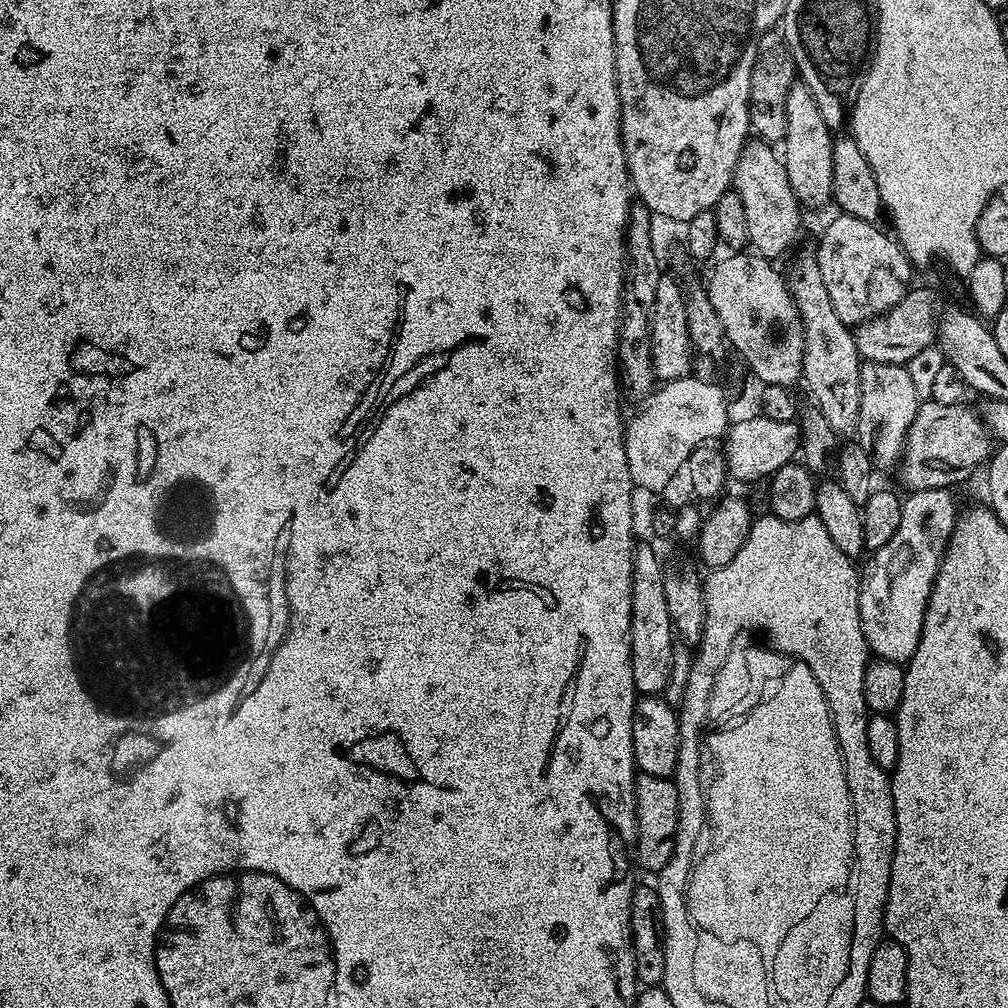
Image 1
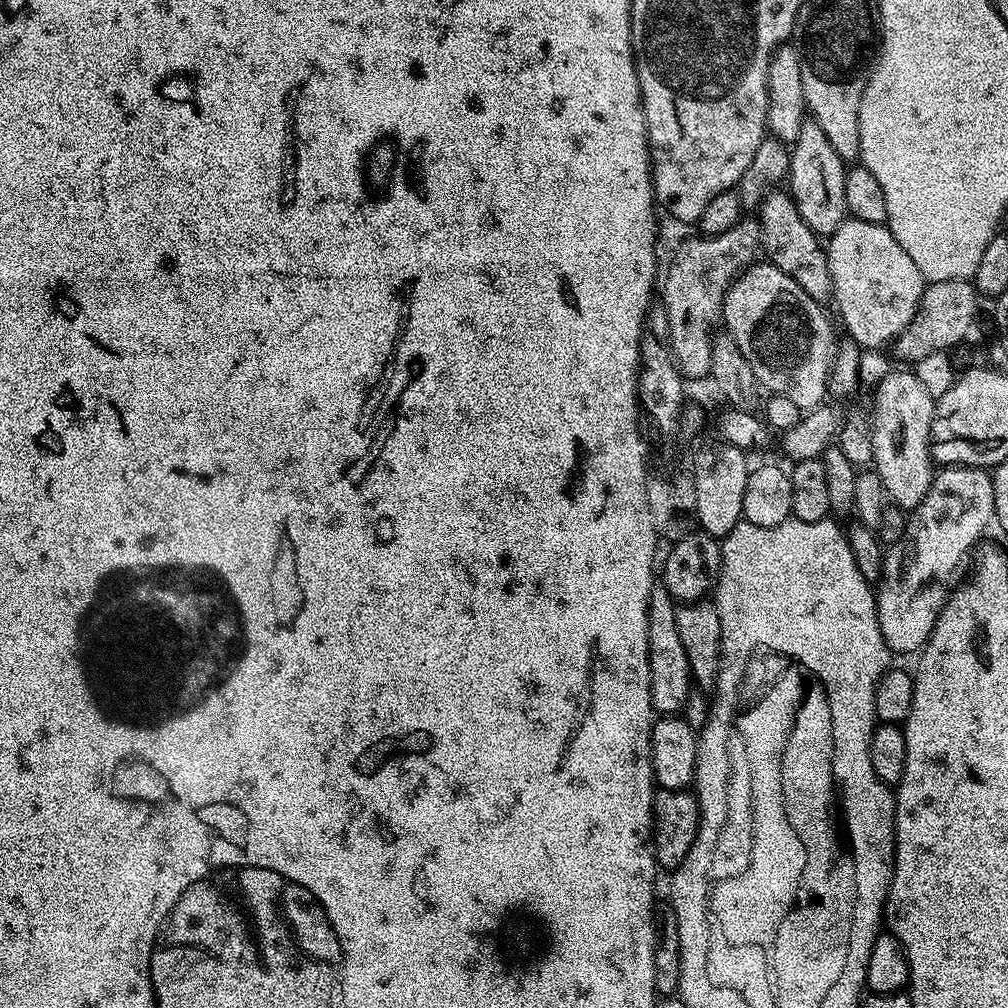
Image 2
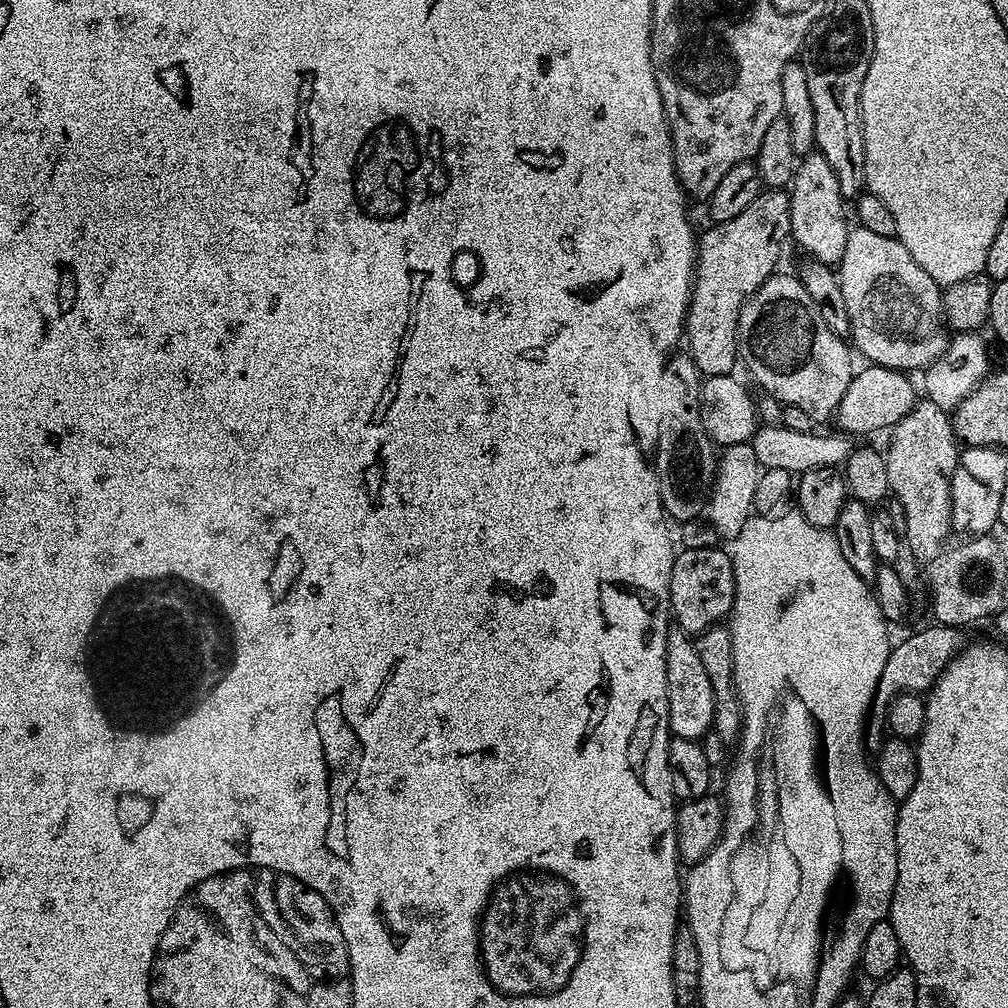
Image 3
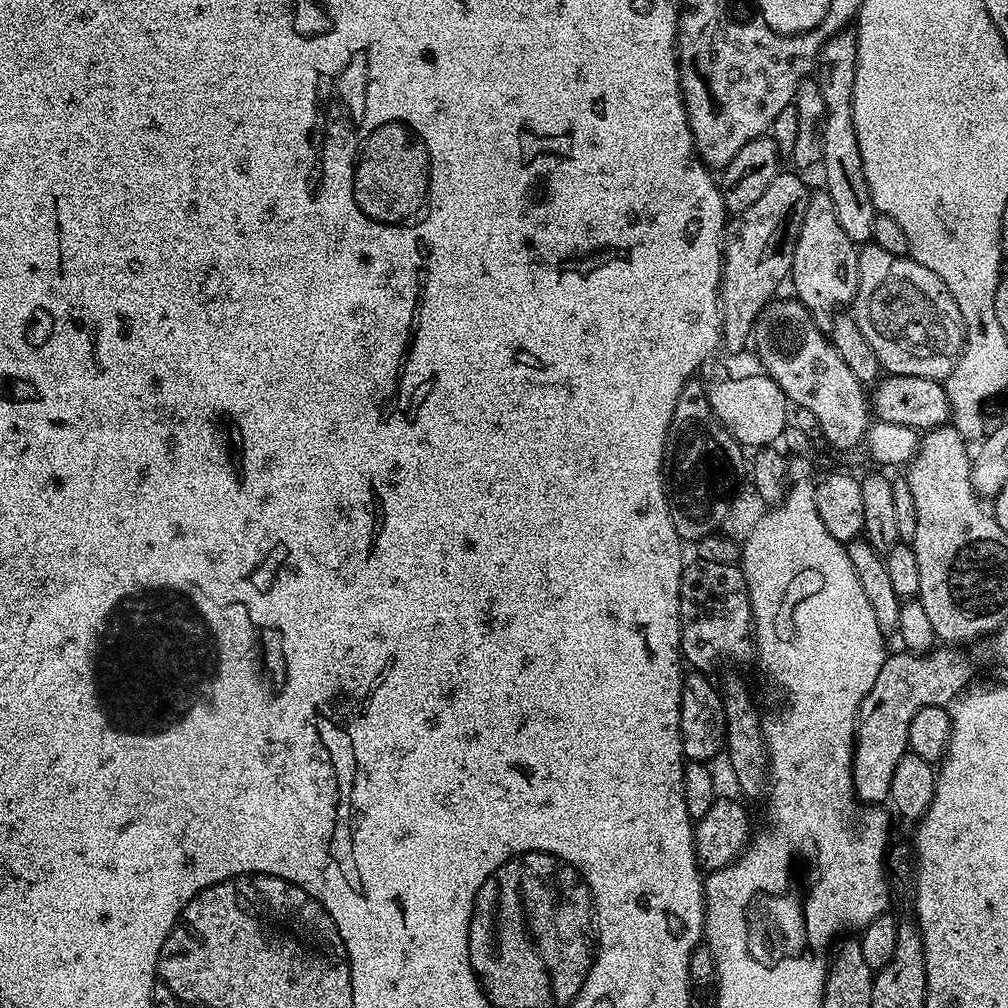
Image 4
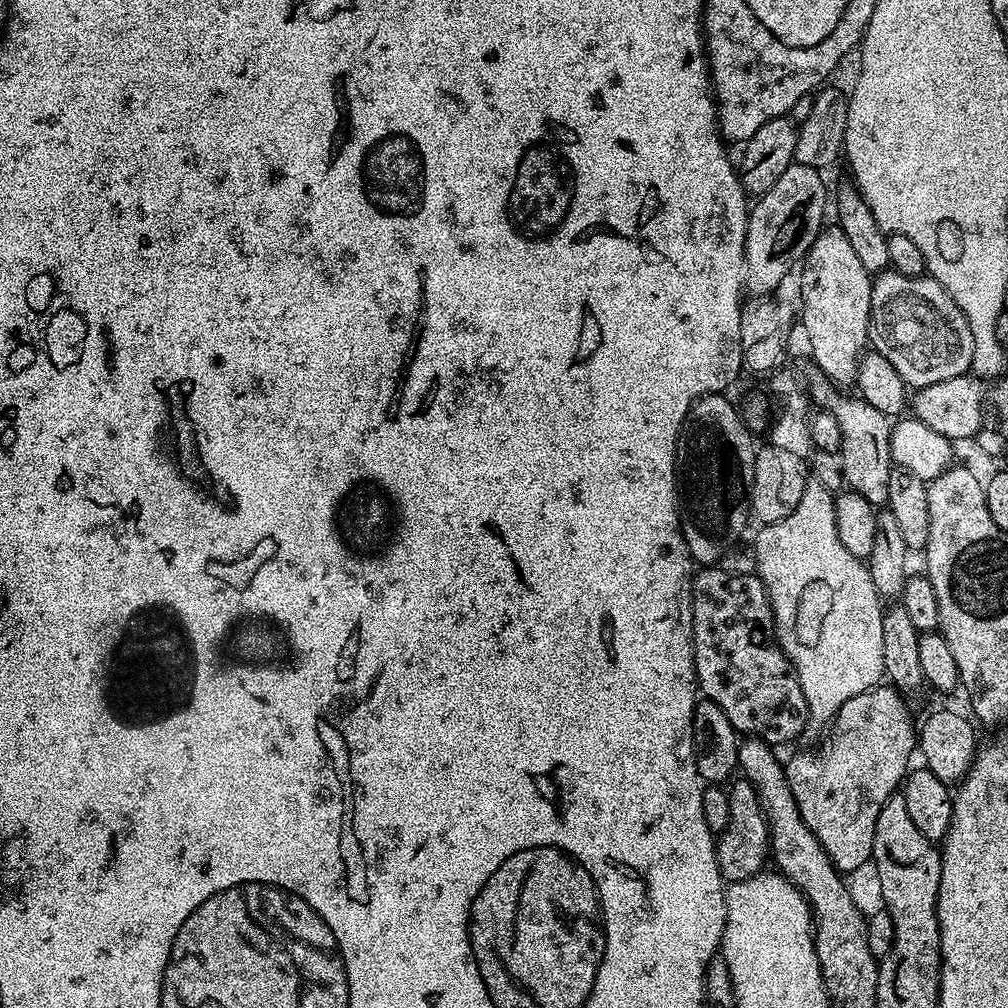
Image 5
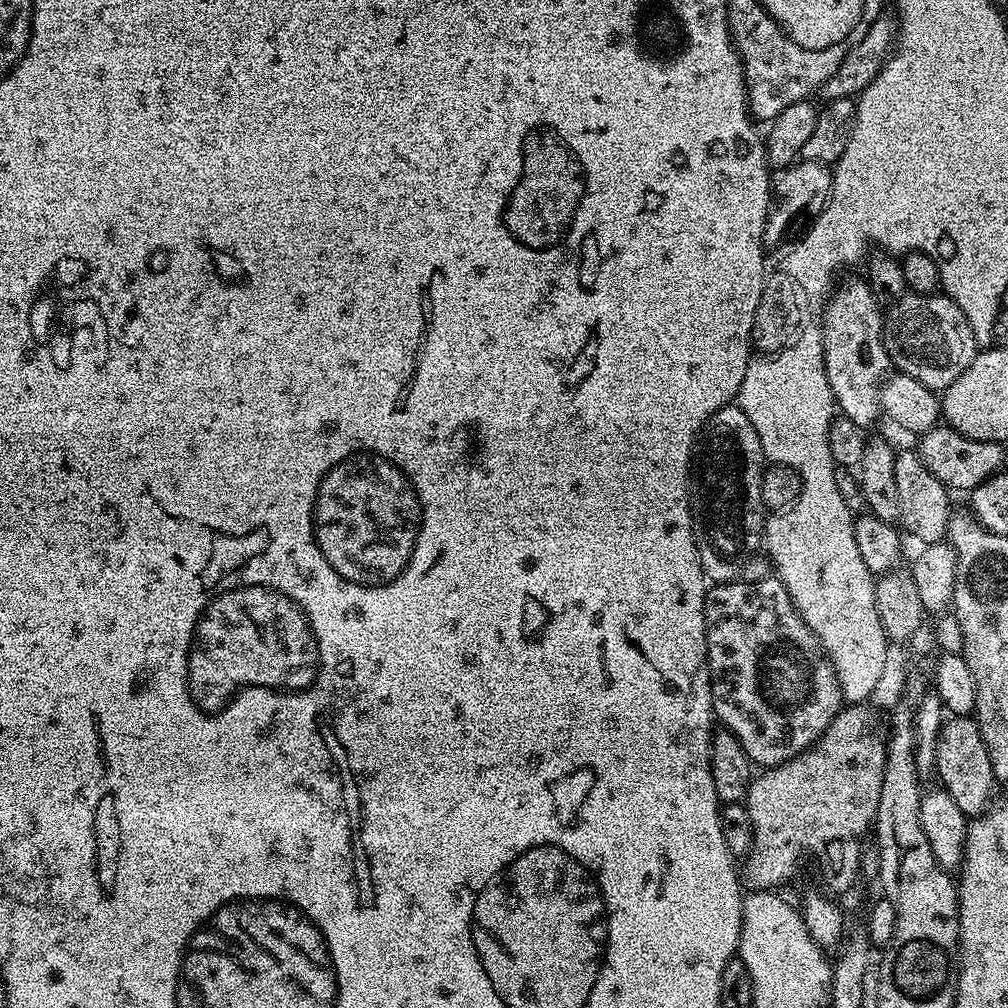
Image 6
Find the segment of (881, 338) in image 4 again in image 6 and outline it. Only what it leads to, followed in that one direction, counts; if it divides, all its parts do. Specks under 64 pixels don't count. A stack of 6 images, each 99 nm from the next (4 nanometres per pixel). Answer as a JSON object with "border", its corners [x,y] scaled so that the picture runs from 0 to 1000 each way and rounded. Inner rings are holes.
{"border":[[[898,292],[877,310],[877,342],[881,356],[903,375],[911,375],[915,383],[936,387],[962,363],[970,342],[955,305],[939,292],[914,294]]]}

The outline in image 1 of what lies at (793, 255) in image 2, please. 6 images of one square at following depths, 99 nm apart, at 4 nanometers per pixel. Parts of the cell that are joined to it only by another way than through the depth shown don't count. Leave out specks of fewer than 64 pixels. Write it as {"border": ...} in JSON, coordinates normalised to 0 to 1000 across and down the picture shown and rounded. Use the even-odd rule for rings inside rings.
{"border":[[[753,137],[743,138],[734,154],[726,182],[739,208],[741,241],[750,245],[747,247],[753,253],[770,260],[773,254],[780,253],[789,244],[794,234],[796,203],[784,185],[784,177],[780,177],[780,165],[775,152],[766,147],[769,146],[765,142]]]}

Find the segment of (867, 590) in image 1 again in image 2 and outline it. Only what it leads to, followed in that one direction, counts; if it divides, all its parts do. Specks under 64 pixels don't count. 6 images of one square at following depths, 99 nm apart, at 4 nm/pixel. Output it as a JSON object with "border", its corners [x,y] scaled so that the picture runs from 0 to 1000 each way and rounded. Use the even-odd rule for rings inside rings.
{"border":[[[940,462],[926,471],[923,486],[919,486],[915,498],[911,503],[904,505],[899,516],[899,537],[901,536],[901,544],[905,549],[902,550],[897,564],[893,567],[892,550],[882,547],[877,554],[877,570],[873,572],[867,583],[871,621],[875,625],[875,633],[879,637],[882,648],[909,649],[921,638],[931,617],[931,609],[937,604],[937,598],[940,596],[942,580],[945,578],[944,570],[947,569],[948,563],[955,558],[956,551],[960,547],[963,549],[973,539],[972,531],[979,526],[980,519],[982,521],[985,519],[987,510],[984,474],[977,465]]]}

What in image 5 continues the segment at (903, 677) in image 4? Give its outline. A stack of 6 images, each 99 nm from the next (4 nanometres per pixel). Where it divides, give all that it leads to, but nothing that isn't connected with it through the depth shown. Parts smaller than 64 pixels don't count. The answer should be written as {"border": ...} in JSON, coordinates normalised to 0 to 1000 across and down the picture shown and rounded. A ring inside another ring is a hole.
{"border":[[[870,681],[855,688],[847,688],[847,692],[838,696],[828,714],[824,715],[820,723],[821,731],[807,746],[794,746],[777,759],[794,811],[812,831],[825,858],[834,867],[849,865],[857,856],[860,858],[864,854],[871,808],[881,793],[890,789],[906,757],[905,746],[907,750],[911,742],[911,718],[909,714],[905,715],[905,706],[900,698],[902,695],[889,683],[877,682]]]}

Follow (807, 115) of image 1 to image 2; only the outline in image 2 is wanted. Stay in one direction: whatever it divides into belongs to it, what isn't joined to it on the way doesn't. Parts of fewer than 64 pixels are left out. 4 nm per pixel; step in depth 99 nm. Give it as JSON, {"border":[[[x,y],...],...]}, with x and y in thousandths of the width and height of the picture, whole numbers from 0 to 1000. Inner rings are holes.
{"border":[[[805,121],[798,122],[784,152],[781,189],[790,202],[792,212],[796,212],[796,220],[800,220],[811,235],[820,236],[839,217],[839,161],[829,152],[827,145],[823,145],[819,133],[815,133],[812,124]]]}

